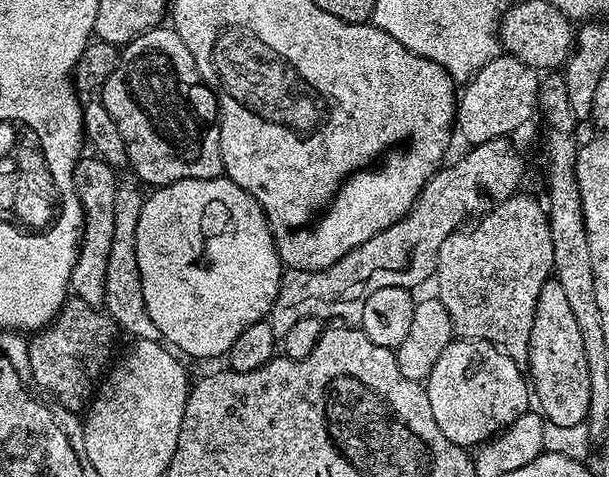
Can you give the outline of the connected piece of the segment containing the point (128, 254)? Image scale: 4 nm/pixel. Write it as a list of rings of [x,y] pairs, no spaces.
[[[118,184],[115,195],[115,239],[111,239],[111,255],[107,255],[107,275],[105,276],[105,304],[118,330],[130,333],[130,338],[142,341],[161,341],[161,332],[151,323],[147,307],[143,303],[143,283],[139,279],[139,259],[135,255],[135,227],[139,223],[139,211],[143,211],[146,199],[144,192],[136,189],[136,184]]]

